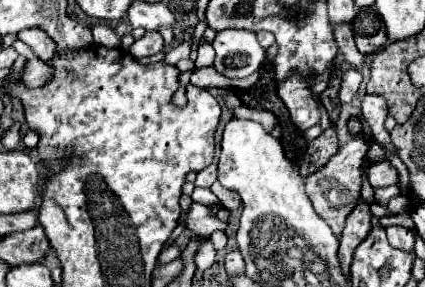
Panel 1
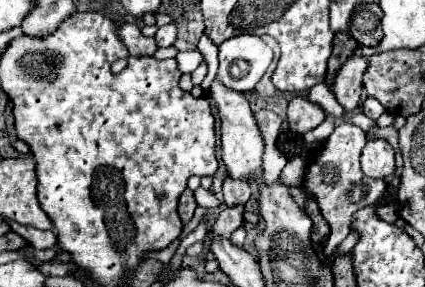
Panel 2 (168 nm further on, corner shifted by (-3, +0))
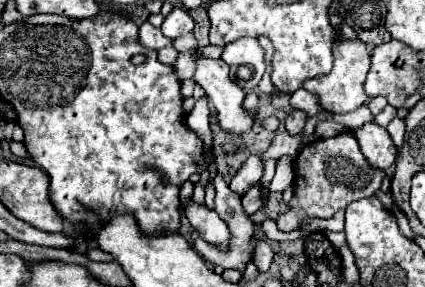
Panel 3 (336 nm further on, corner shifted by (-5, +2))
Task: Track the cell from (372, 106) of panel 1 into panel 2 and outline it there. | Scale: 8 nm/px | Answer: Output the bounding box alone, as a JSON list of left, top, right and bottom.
[362,98,384,120]

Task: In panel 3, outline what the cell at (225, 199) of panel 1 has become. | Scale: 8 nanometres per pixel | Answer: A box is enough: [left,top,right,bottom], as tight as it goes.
[230,156,264,194]

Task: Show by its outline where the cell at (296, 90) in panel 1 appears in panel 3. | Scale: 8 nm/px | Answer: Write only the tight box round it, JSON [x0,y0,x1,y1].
[286,110,308,134]

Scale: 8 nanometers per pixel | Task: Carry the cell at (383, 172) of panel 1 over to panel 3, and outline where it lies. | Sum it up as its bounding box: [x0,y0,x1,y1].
[356,124,396,170]

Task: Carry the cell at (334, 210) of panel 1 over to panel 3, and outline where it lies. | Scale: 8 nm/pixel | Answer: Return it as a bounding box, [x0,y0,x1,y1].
[277,130,386,233]

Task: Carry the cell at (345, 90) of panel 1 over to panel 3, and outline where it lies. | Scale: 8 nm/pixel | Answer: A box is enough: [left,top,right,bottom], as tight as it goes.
[304,38,370,114]

